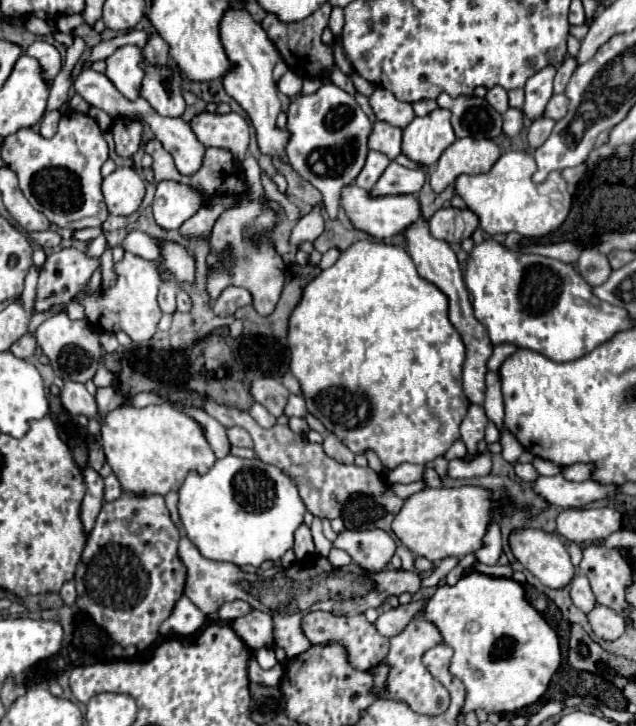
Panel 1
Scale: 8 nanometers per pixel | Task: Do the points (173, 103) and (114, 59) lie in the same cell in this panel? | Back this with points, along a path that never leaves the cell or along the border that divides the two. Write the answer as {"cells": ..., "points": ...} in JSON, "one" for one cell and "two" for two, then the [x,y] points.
{"cells":"two","points":[[141,96],[141,88],[143,85],[143,80],[145,79],[145,70],[143,65],[144,61]]}

